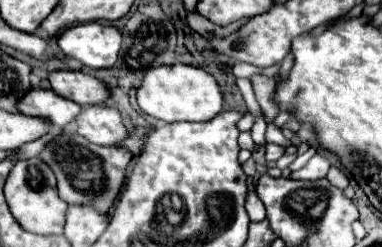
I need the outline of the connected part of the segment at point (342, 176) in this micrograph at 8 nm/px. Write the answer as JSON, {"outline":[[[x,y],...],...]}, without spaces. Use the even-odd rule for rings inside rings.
{"outline":[[[332,167],[332,169],[330,169],[328,181],[330,181],[332,185],[336,185],[338,189],[346,189],[346,187],[348,187],[348,177],[346,177],[346,173],[344,173],[342,169],[338,169],[338,167]]]}

